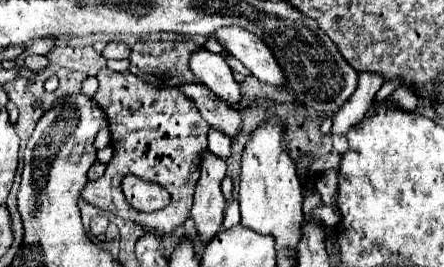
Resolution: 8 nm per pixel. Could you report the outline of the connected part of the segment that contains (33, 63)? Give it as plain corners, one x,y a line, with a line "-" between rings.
26,55
24,65
26,65
28,69
32,69
32,71
40,71
42,67
48,67
48,61
46,61
46,57
42,57
42,55

